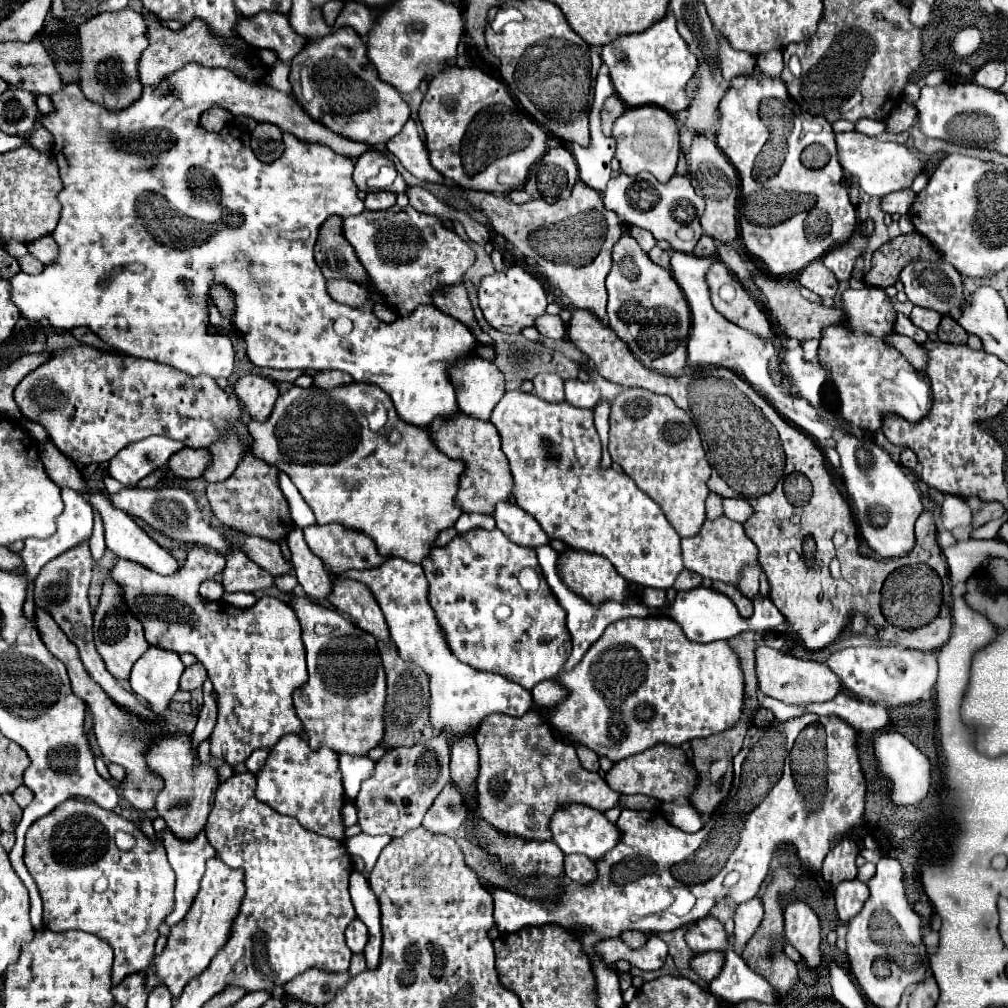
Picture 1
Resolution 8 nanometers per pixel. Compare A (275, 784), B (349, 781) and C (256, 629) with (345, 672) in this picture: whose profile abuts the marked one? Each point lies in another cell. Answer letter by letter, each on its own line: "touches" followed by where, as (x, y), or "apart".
A: touches (320, 747)
B: touches (351, 755)
C: touches (306, 668)

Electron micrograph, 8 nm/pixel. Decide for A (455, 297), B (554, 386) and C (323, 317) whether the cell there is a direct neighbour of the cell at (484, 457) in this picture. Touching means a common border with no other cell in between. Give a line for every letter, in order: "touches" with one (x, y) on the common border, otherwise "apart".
A: apart
B: apart
C: touches (442, 418)

